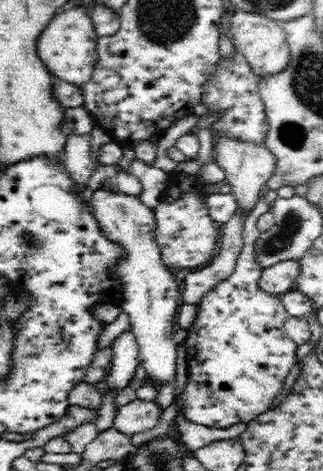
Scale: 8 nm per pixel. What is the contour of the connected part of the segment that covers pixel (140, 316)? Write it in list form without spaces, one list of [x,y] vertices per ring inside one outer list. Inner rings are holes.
[[[103,185],[93,191],[89,205],[93,209],[93,214],[100,225],[104,236],[113,243],[123,245],[125,259],[119,262],[117,273],[124,283],[123,297],[119,307],[129,315],[131,331],[135,335],[138,345],[139,360],[146,370],[146,380],[156,382],[161,387],[168,382],[174,383],[176,376],[176,365],[178,365],[178,349],[172,336],[177,329],[177,317],[181,304],[181,282],[170,271],[170,268],[162,260],[161,250],[156,243],[156,218],[154,208],[150,208],[140,200],[139,196],[126,195],[117,190],[112,192],[109,185]]]

